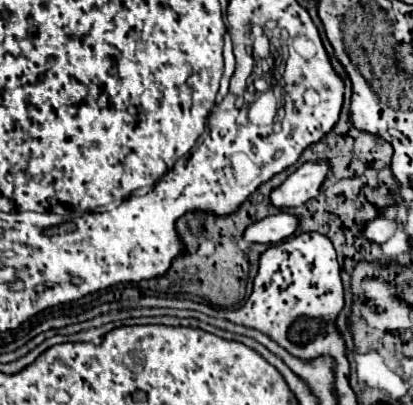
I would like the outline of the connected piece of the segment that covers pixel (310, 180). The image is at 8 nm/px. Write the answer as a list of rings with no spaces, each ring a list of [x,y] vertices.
[[[325,159],[301,165],[289,179],[271,193],[271,203],[275,207],[299,207],[309,199],[319,195],[321,185],[329,177],[331,167]]]

